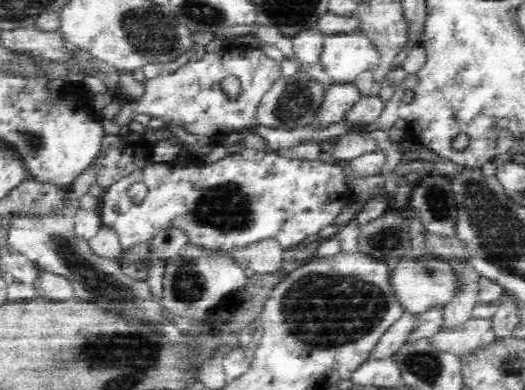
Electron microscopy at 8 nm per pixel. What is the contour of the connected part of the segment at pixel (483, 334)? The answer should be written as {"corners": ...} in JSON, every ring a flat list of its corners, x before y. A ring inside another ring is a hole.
{"corners":[[470,318,460,331,433,335,434,342,438,342,440,348,444,348,460,357,472,357,480,349,486,349,495,341,491,322,487,319]]}

